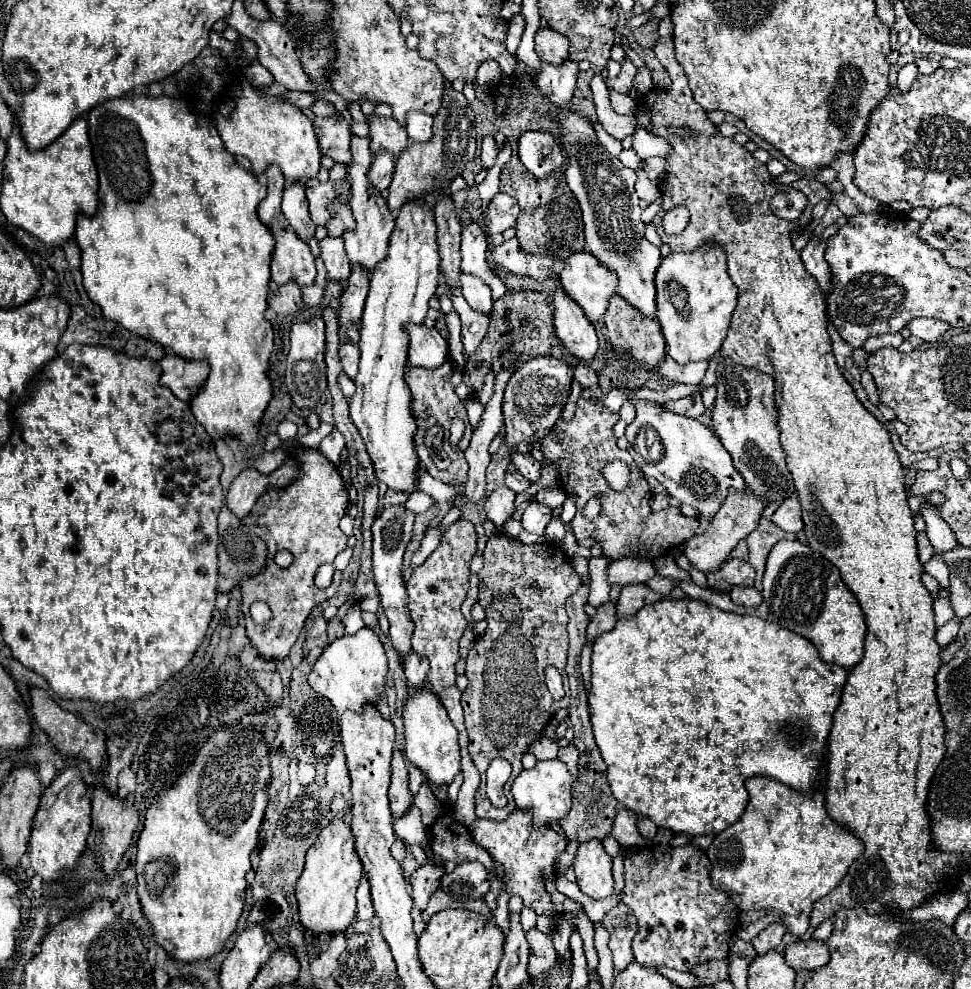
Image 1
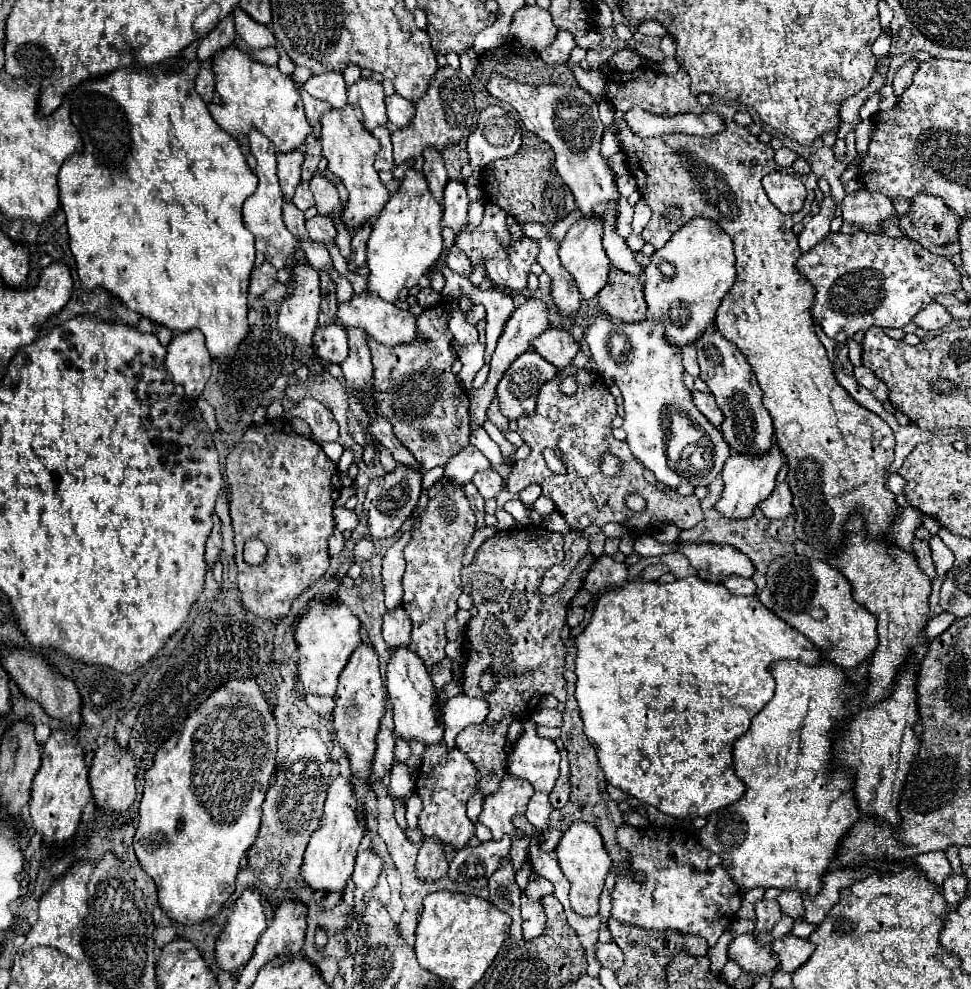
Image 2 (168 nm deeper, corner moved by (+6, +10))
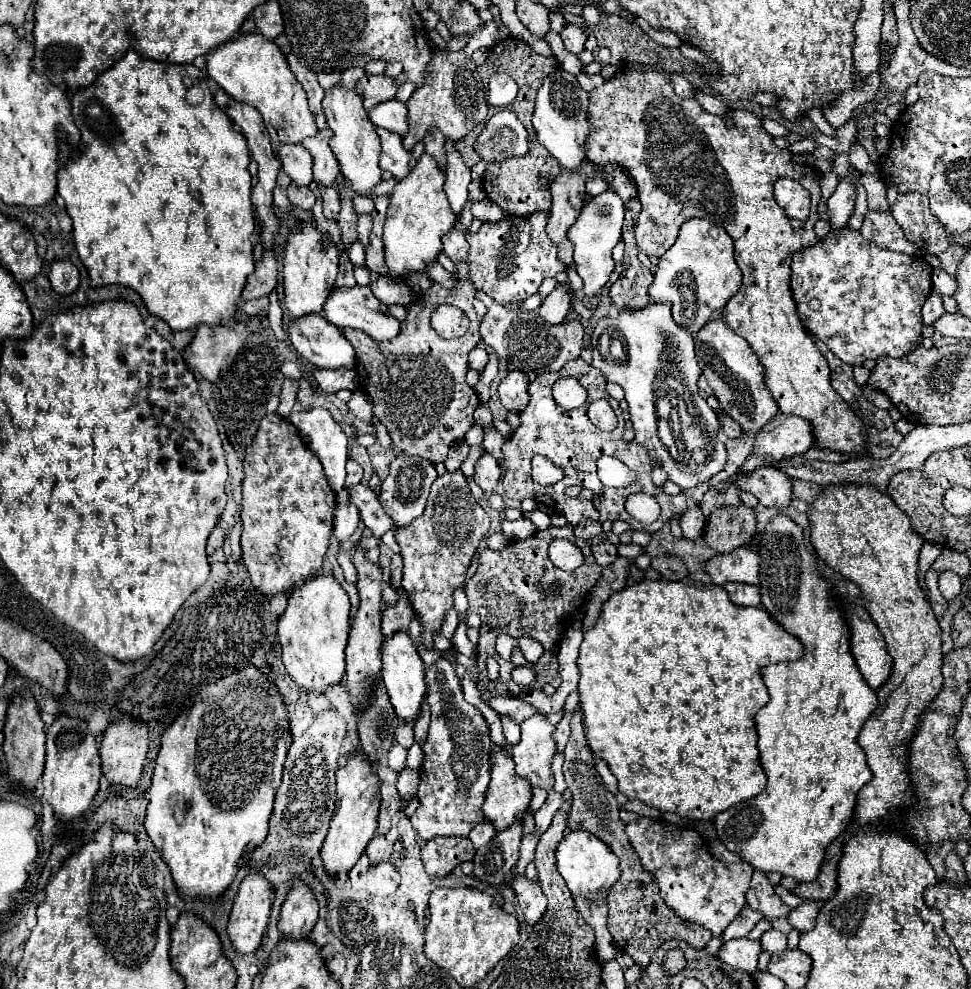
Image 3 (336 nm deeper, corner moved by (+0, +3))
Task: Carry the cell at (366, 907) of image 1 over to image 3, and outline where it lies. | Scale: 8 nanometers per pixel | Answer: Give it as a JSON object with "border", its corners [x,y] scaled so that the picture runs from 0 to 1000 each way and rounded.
{"border":[[[386,844],[386,846],[382,848],[382,852],[378,854],[378,858],[376,858],[382,875],[394,873],[396,869],[401,869],[401,867],[403,867],[403,860],[405,860],[405,854],[403,854],[394,844]]]}

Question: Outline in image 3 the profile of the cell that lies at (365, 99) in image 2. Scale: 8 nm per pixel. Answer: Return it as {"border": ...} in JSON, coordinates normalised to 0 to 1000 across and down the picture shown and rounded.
{"border":[[[376,76],[374,80],[368,82],[366,92],[370,92],[376,100],[376,110],[382,112],[386,106],[392,102],[401,102],[407,98],[409,88],[403,78],[396,76]]]}

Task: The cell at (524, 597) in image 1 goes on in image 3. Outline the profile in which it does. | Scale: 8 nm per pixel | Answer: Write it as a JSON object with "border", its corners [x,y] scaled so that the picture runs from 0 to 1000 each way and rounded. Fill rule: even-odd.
{"border":[[[584,531],[580,535],[574,533],[565,533],[561,537],[553,537],[551,541],[539,545],[539,547],[528,547],[526,551],[518,553],[516,557],[508,557],[504,553],[497,553],[493,559],[493,573],[491,579],[479,589],[479,600],[483,606],[483,618],[491,620],[495,624],[495,634],[493,634],[493,650],[491,650],[491,674],[493,674],[493,689],[491,689],[491,697],[497,705],[497,709],[502,709],[504,705],[510,703],[526,703],[526,705],[535,705],[539,701],[539,695],[528,691],[526,687],[526,676],[528,672],[545,672],[547,676],[551,676],[553,680],[553,691],[551,697],[559,697],[559,693],[567,691],[572,697],[578,695],[578,685],[576,685],[576,668],[574,668],[574,652],[584,636],[586,626],[592,622],[592,618],[596,618],[596,614],[602,610],[602,604],[607,602],[607,598],[613,594],[615,585],[619,583],[619,573],[613,569],[611,561],[609,561],[609,551],[600,545],[594,545],[590,541],[590,533]],[[570,545],[584,545],[592,551],[598,553],[602,569],[592,575],[592,577],[578,577],[574,575],[567,565],[565,565],[565,549]],[[563,589],[578,589],[584,596],[578,596],[576,602],[561,606],[559,596],[563,594]],[[516,640],[522,640],[526,644],[539,644],[545,642],[549,646],[553,646],[559,652],[559,662],[553,670],[545,670],[535,656],[528,656],[528,668],[522,670],[514,664],[510,650],[512,644]],[[502,664],[512,666],[512,670],[516,672],[516,685],[514,691],[508,695],[502,687],[499,680],[499,668]]]}

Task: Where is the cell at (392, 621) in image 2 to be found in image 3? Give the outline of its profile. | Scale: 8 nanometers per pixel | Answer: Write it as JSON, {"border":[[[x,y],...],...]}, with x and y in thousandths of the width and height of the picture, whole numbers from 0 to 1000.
{"border":[[[415,602],[415,604],[411,604],[411,608],[407,612],[403,612],[401,616],[394,618],[394,628],[392,628],[394,642],[401,646],[403,642],[407,642],[411,638],[419,638],[423,624],[425,624],[425,614],[423,614],[419,602]]]}

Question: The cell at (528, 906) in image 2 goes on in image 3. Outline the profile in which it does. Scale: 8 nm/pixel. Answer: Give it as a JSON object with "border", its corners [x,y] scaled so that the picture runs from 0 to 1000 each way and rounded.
{"border":[[[530,887],[528,901],[535,911],[535,917],[539,921],[539,929],[545,937],[551,935],[551,931],[561,925],[563,919],[563,907],[559,905],[555,893],[547,893],[543,887]]]}

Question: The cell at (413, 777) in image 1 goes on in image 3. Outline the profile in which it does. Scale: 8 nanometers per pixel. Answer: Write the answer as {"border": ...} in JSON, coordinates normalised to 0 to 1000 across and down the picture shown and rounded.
{"border":[[[413,731],[413,735],[411,735],[409,741],[407,741],[407,749],[409,749],[413,755],[421,757],[421,755],[427,751],[427,747],[425,747],[425,731]]]}

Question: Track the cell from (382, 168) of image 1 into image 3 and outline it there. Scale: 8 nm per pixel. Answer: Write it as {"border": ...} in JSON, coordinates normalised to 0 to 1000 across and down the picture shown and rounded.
{"border":[[[388,130],[390,139],[392,139],[392,161],[390,161],[390,169],[394,173],[401,173],[407,181],[415,181],[421,177],[421,155],[415,151],[413,147],[413,139],[407,137],[405,132],[399,130]]]}

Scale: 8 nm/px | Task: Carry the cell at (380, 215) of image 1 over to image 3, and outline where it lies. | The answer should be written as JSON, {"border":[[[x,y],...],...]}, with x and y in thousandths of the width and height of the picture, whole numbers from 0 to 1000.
{"border":[[[345,86],[343,90],[339,90],[335,94],[333,100],[333,112],[337,118],[337,126],[343,132],[341,139],[341,151],[349,163],[349,171],[351,177],[355,179],[355,183],[359,185],[359,189],[364,193],[368,193],[368,197],[374,199],[386,199],[384,191],[386,187],[392,185],[392,171],[390,171],[390,153],[392,153],[392,141],[388,137],[388,128],[382,124],[376,108],[374,108],[374,98],[368,92],[357,92],[351,90],[349,86]]]}

